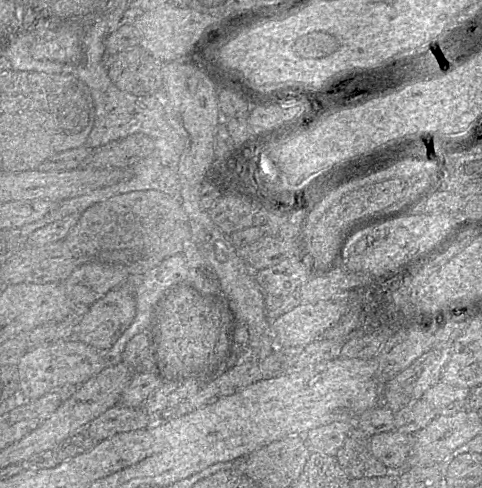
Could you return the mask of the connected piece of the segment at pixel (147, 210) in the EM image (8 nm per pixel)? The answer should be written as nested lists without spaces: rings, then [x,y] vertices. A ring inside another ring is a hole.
[[[158,190],[132,191],[115,195],[95,203],[81,213],[79,220],[64,239],[78,265],[98,263],[115,269],[124,269],[128,274],[144,274],[165,258],[182,253],[183,242],[191,237],[189,218],[179,198],[173,198]]]

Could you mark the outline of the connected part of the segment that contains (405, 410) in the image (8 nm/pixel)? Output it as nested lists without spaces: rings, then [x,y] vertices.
[[[417,399],[395,412],[395,430],[413,435],[436,416],[435,410],[424,399]]]

